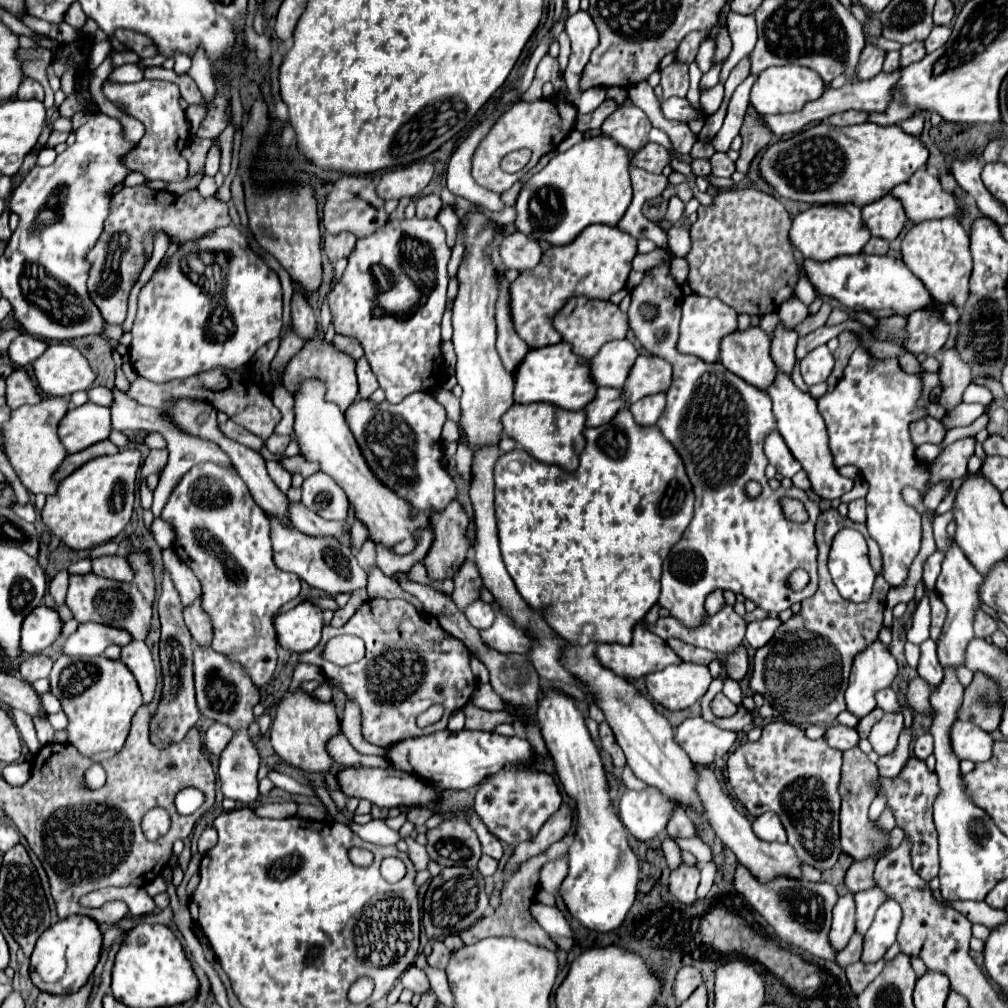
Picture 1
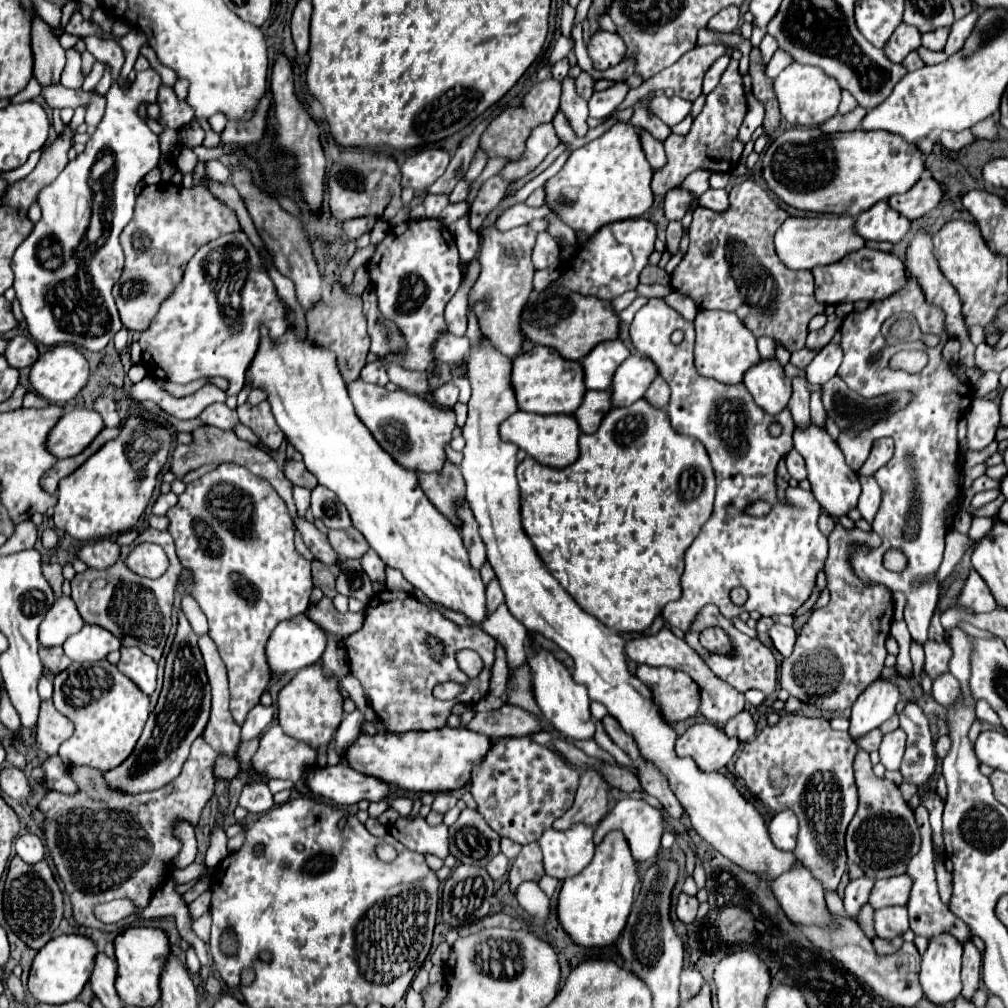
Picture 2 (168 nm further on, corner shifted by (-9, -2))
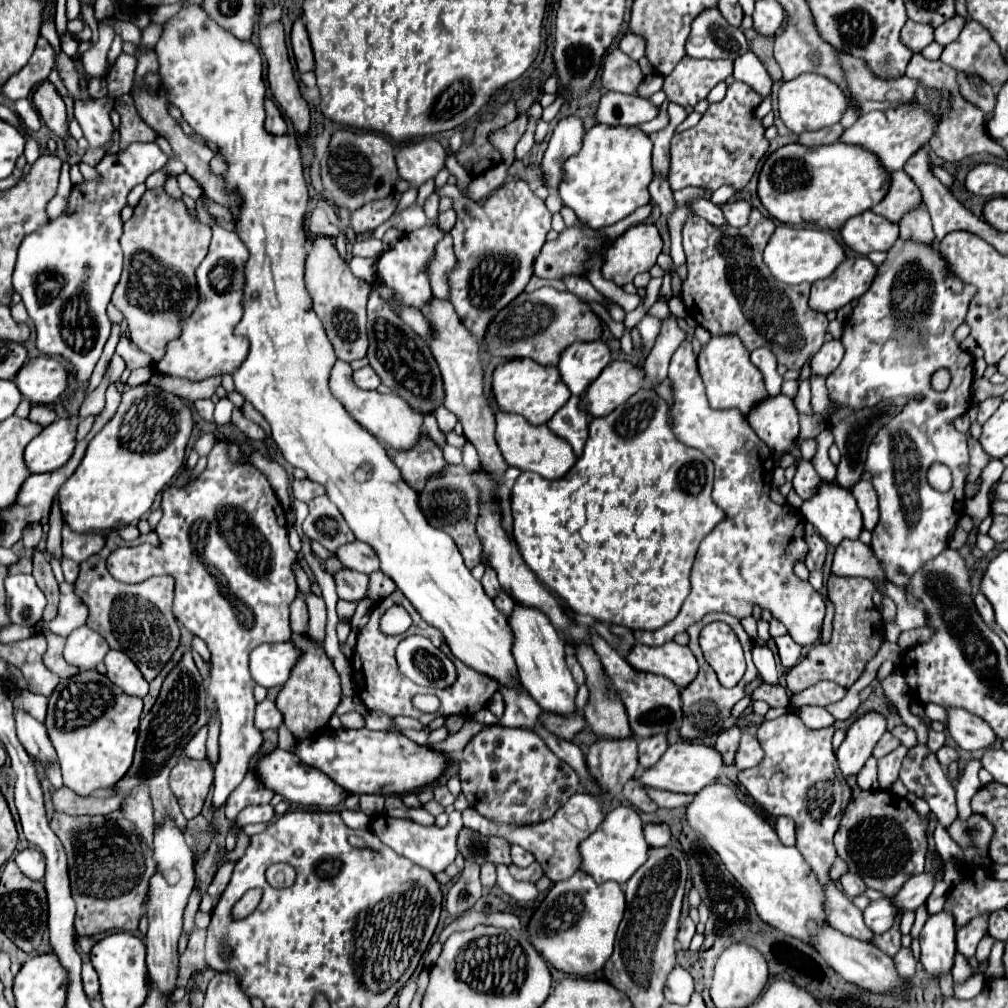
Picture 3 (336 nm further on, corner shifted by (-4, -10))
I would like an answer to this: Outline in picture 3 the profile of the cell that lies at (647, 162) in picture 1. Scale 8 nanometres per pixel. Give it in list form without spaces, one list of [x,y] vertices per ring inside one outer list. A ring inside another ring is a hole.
[[[736,80],[728,86],[724,100],[710,104],[694,128],[674,134],[668,170],[668,182],[674,192],[686,186],[704,186],[714,192],[724,184],[732,184],[742,190],[748,184],[758,160],[766,154],[770,144],[764,138],[762,124],[754,120],[754,110],[760,102],[762,98],[748,84]]]

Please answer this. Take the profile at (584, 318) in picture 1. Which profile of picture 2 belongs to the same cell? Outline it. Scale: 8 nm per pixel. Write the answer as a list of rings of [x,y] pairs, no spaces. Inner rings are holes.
[[[563,286],[547,288],[525,304],[521,312],[521,334],[533,344],[557,350],[567,360],[581,360],[597,342],[613,340],[619,336],[619,316],[613,312],[609,300],[583,296]]]

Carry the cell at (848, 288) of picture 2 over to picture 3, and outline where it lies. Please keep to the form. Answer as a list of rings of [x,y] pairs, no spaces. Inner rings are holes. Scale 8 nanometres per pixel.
[[[854,258],[840,264],[828,278],[812,284],[810,306],[816,312],[838,310],[858,300],[876,278],[876,266],[866,258]]]

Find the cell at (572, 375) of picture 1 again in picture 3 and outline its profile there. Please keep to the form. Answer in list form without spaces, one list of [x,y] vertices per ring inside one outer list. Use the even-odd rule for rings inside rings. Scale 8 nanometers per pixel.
[[[514,358],[496,366],[492,376],[492,390],[502,412],[520,414],[534,426],[548,424],[552,414],[556,414],[556,410],[560,410],[560,406],[564,406],[564,402],[570,398],[568,386],[560,382],[560,372],[554,366],[540,366],[530,358]]]

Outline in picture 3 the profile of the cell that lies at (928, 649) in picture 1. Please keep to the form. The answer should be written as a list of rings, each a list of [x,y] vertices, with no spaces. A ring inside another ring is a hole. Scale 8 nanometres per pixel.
[[[946,710],[946,716],[950,736],[964,750],[984,750],[996,740],[994,730],[982,718],[968,714],[968,710]]]

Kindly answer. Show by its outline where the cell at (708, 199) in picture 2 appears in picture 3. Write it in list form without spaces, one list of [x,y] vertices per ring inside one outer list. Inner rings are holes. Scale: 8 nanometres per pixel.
[[[730,200],[726,204],[722,204],[720,208],[724,208],[724,218],[730,226],[744,226],[748,222],[748,214],[750,214],[750,204],[746,200]]]

